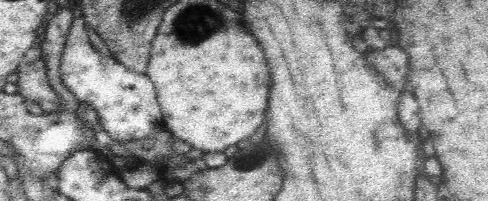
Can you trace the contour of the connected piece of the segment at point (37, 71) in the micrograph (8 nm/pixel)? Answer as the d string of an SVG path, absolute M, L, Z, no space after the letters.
M34 44L24 54L19 63L17 74L18 93L24 100L40 104L45 113L58 111L61 108L59 96L47 81L45 61L40 45Z

